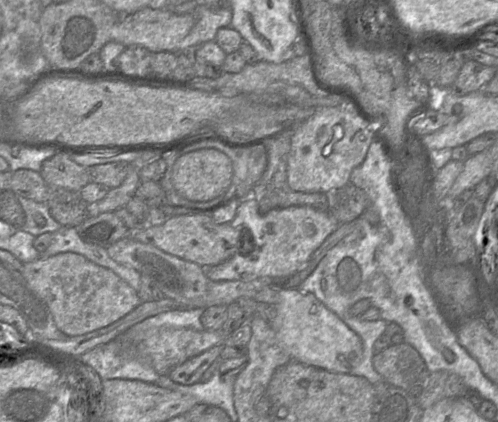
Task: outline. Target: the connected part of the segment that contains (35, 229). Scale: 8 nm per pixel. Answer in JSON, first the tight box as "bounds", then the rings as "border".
{"bounds":[17,195,61,237],"border":[[[19,195],[17,198],[26,216],[25,223],[17,230],[23,230],[37,237],[60,229],[61,225],[50,214],[47,203],[36,202]]]}

